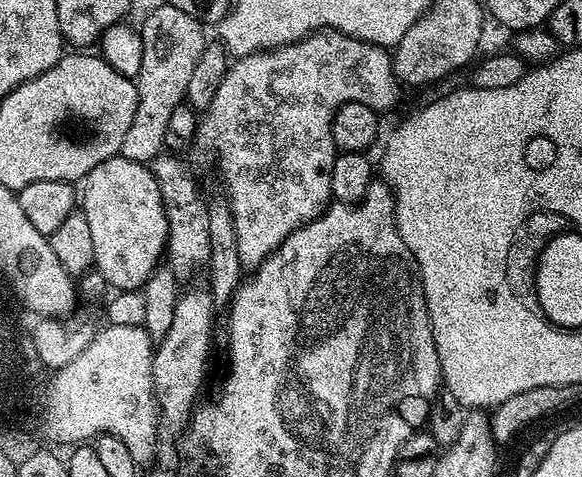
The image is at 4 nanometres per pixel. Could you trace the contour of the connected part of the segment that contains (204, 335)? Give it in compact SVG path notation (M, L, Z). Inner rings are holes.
M187 286L180 292L175 305L175 317L167 335L161 339L153 353L153 398L157 401L159 423L171 434L177 435L190 426L201 386L205 383L205 370L209 367L209 346L213 343L213 311L215 304L208 286Z

